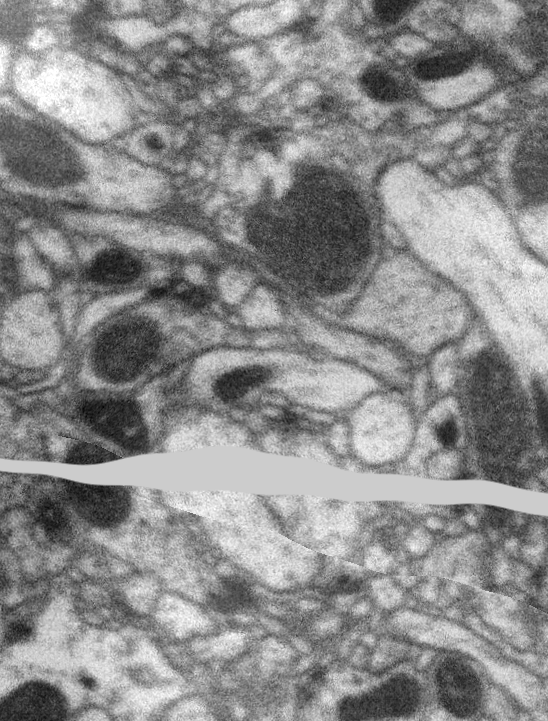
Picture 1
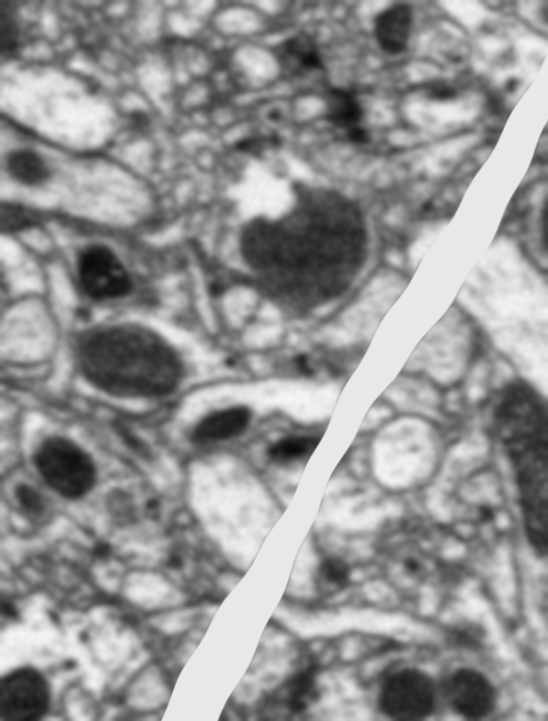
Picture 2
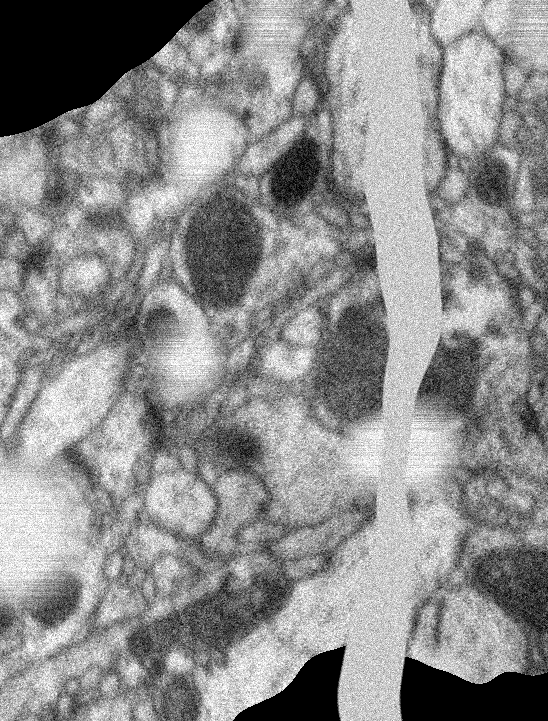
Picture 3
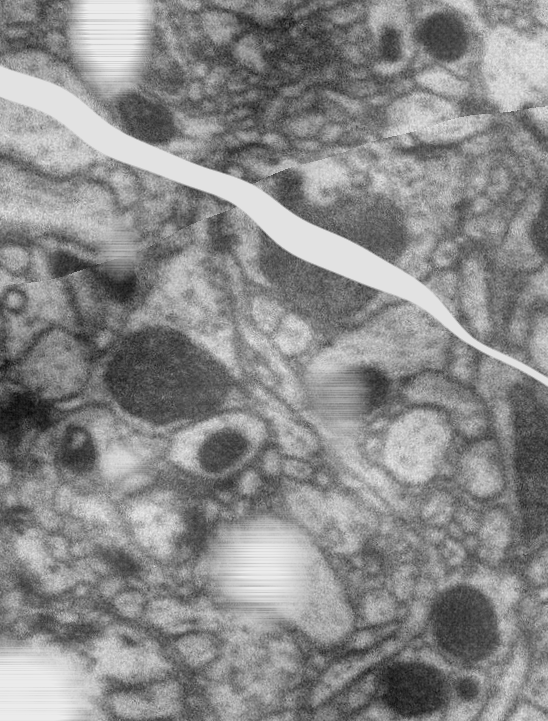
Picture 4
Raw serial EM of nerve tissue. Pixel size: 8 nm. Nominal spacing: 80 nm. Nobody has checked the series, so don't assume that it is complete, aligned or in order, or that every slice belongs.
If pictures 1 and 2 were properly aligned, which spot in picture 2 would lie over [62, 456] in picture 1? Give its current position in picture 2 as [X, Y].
[23, 443]

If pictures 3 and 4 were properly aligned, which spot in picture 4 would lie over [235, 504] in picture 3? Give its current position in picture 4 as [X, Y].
[422, 394]

